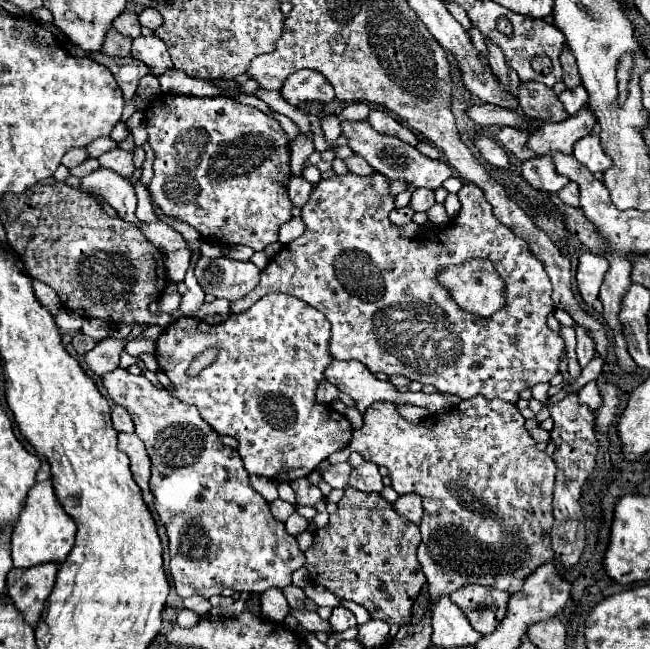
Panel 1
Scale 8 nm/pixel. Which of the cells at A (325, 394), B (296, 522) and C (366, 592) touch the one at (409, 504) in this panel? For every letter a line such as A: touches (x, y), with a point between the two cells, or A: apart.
A: apart
B: apart
C: touches (402, 516)

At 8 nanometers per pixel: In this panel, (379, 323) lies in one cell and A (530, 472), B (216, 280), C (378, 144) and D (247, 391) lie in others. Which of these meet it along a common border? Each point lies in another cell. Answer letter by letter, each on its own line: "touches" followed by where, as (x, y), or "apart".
A: touches (489, 399)
B: touches (251, 291)
C: touches (383, 174)
D: touches (302, 301)

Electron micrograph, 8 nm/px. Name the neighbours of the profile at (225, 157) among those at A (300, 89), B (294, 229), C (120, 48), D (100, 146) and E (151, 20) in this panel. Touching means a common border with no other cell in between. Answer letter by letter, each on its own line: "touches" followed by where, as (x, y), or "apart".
A: apart
B: touches (280, 226)
C: apart
D: apart
E: apart

